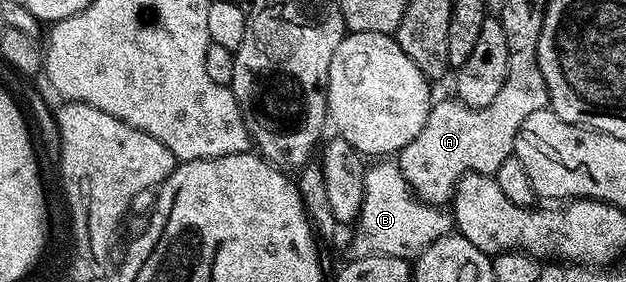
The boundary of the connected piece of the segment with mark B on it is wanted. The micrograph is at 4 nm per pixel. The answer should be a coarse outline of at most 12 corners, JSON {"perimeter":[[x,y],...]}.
{"perimeter":[[398,164],[367,166],[353,226],[358,257],[411,260],[452,233]]}

